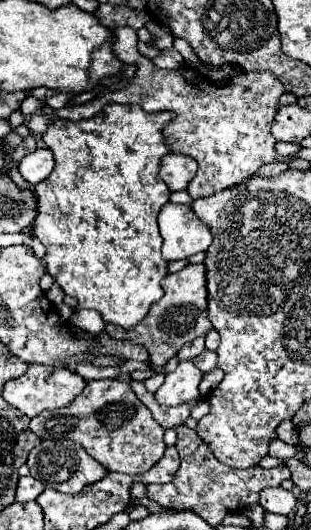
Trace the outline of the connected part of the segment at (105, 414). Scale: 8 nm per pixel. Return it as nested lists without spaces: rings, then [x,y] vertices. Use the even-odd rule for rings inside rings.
[[[119,379],[89,381],[71,405],[33,417],[29,427],[39,439],[69,439],[81,443],[81,447],[85,447],[85,451],[107,471],[139,475],[151,469],[165,453],[165,429],[137,399],[131,385]]]

